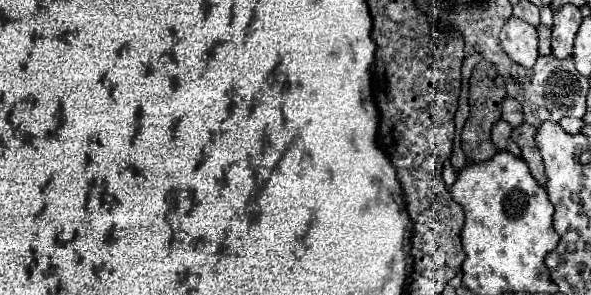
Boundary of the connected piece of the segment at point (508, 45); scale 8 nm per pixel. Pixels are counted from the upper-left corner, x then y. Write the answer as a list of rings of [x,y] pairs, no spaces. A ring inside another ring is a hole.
[[[510,18],[500,32],[504,52],[520,66],[532,68],[538,60],[538,32],[518,18]]]

